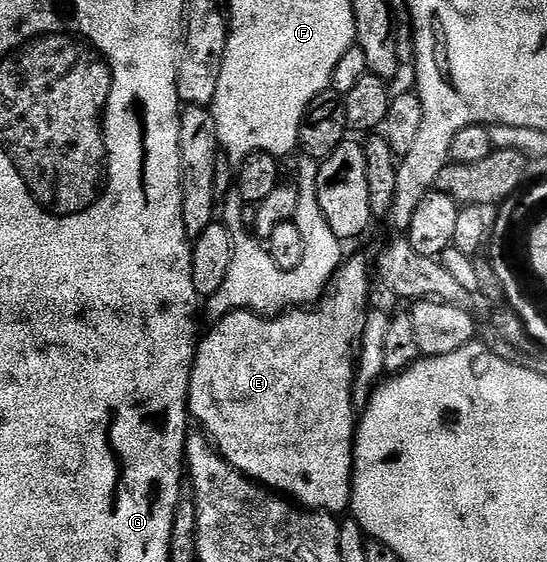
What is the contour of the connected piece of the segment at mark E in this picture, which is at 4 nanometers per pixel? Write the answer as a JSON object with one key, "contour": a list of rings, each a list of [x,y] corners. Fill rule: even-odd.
{"contour":[[[347,258],[330,279],[326,294],[313,304],[312,309],[291,309],[273,317],[258,314],[256,311],[230,311],[224,318],[217,320],[210,332],[201,336],[198,352],[194,355],[194,368],[190,378],[189,414],[199,423],[207,439],[216,448],[218,454],[225,457],[242,475],[275,493],[289,497],[295,504],[311,511],[339,513],[350,506],[352,481],[354,480],[354,437],[356,434],[356,412],[352,393],[354,392],[354,373],[356,360],[366,324],[370,289],[372,286],[372,267],[362,259]]]}

